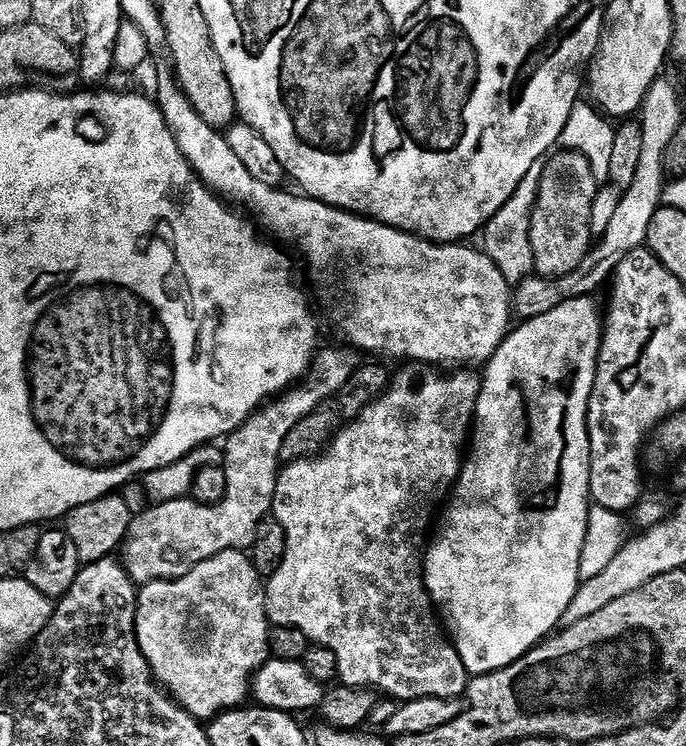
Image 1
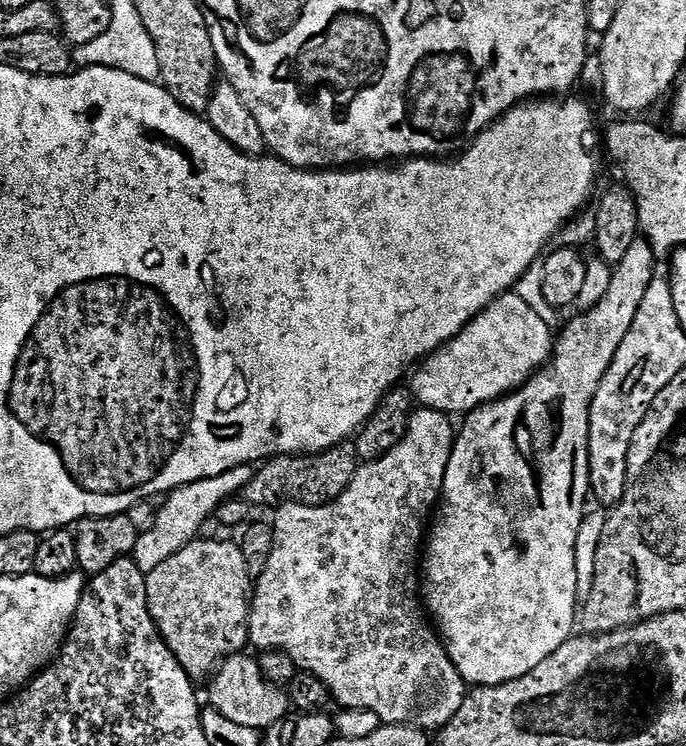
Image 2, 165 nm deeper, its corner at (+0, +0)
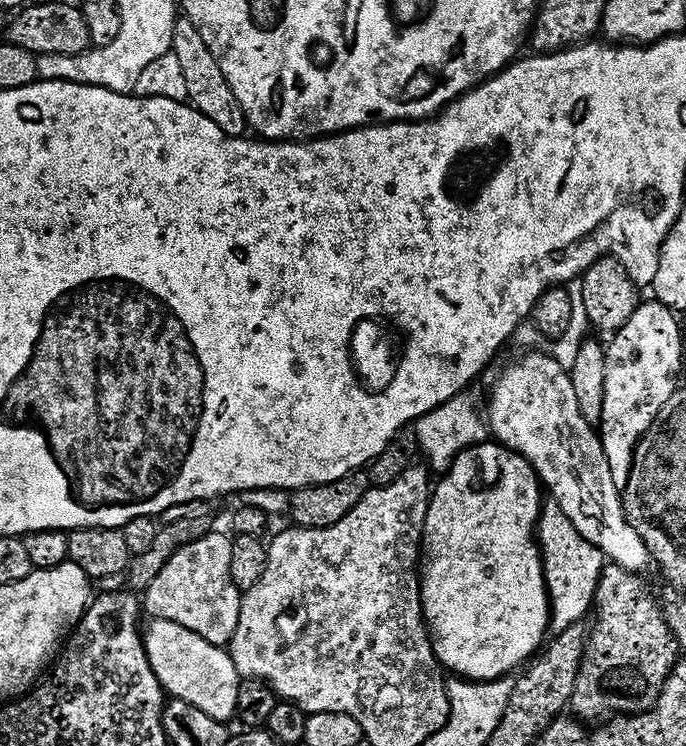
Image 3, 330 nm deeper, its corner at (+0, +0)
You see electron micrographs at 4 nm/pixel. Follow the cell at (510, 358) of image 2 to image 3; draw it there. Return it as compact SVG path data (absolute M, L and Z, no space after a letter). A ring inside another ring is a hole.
M540 352L510 365L497 378L488 408L492 411L490 428L495 439L525 456L529 464L539 465L540 451L548 448L548 477L543 477L542 484L560 499L559 507L571 520L584 524L620 524L624 528L630 512L624 509L604 444L579 405L567 367Z

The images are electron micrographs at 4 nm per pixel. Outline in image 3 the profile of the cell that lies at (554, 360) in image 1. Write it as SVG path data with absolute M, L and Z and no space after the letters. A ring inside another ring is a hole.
M499 442L478 444L456 457L451 468L439 477L440 484L438 480L432 490L432 501L428 503L428 517L424 527L426 551L422 556L422 583L420 585L420 598L424 601L424 619L430 629L432 643L441 665L449 673L457 672L460 676L469 676L467 679L472 682L499 680L512 674L508 672L514 671L519 664L527 665L541 651L540 643L543 642L544 635L550 632L550 597L538 543L538 525L542 515L542 507L540 508L542 480L539 475L536 477L536 471L537 469L529 464L525 456L521 456L519 452Z

